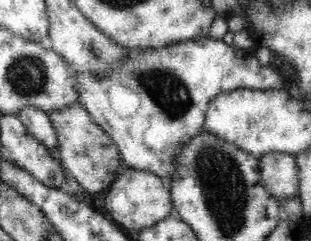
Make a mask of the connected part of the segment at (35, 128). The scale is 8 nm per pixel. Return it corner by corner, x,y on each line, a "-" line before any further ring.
27,106
19,112
25,128
51,153
53,160
61,164
59,147
57,147
57,131
53,127
50,116
38,108

